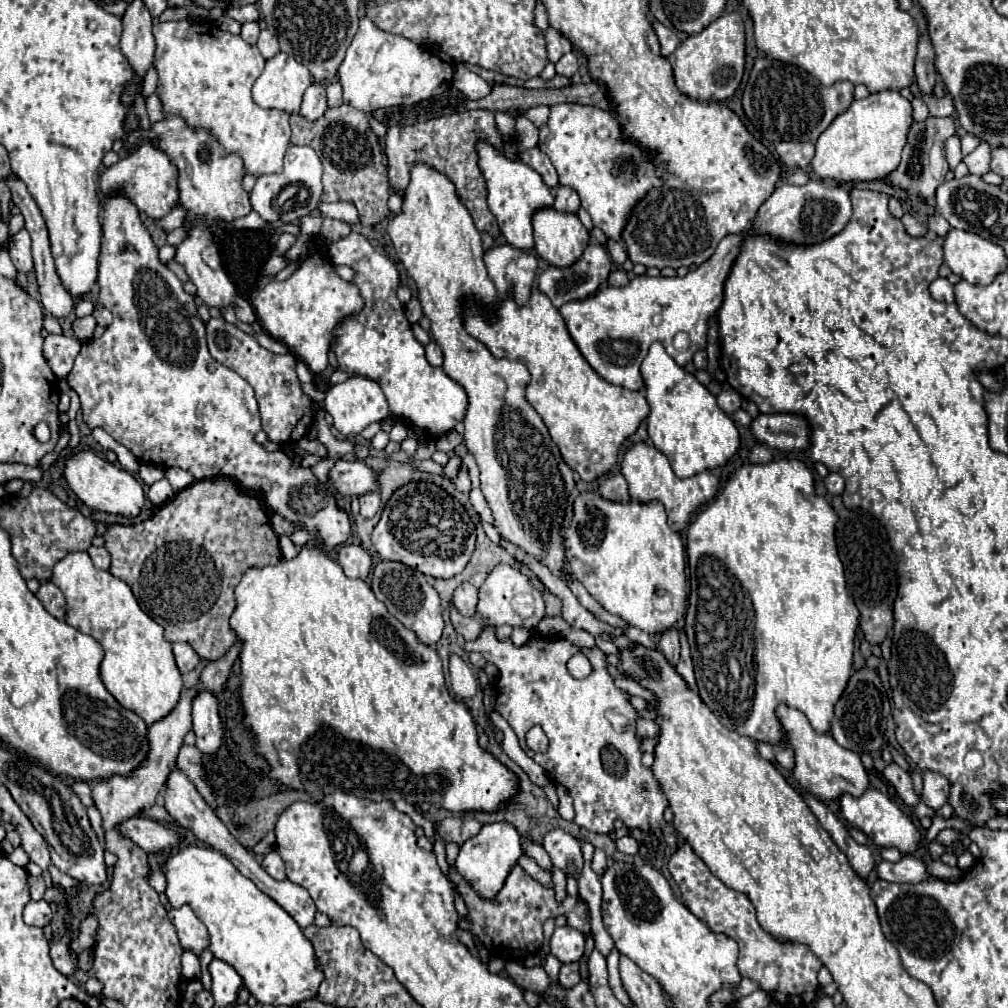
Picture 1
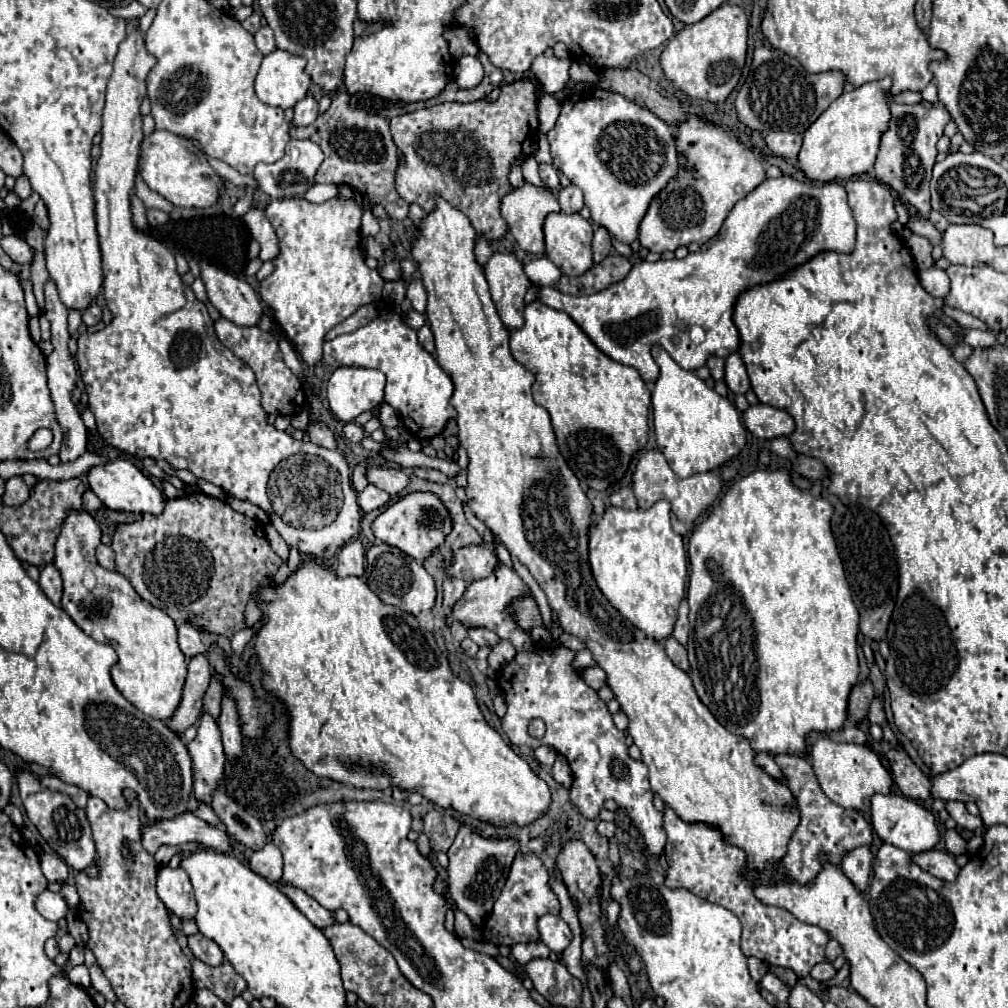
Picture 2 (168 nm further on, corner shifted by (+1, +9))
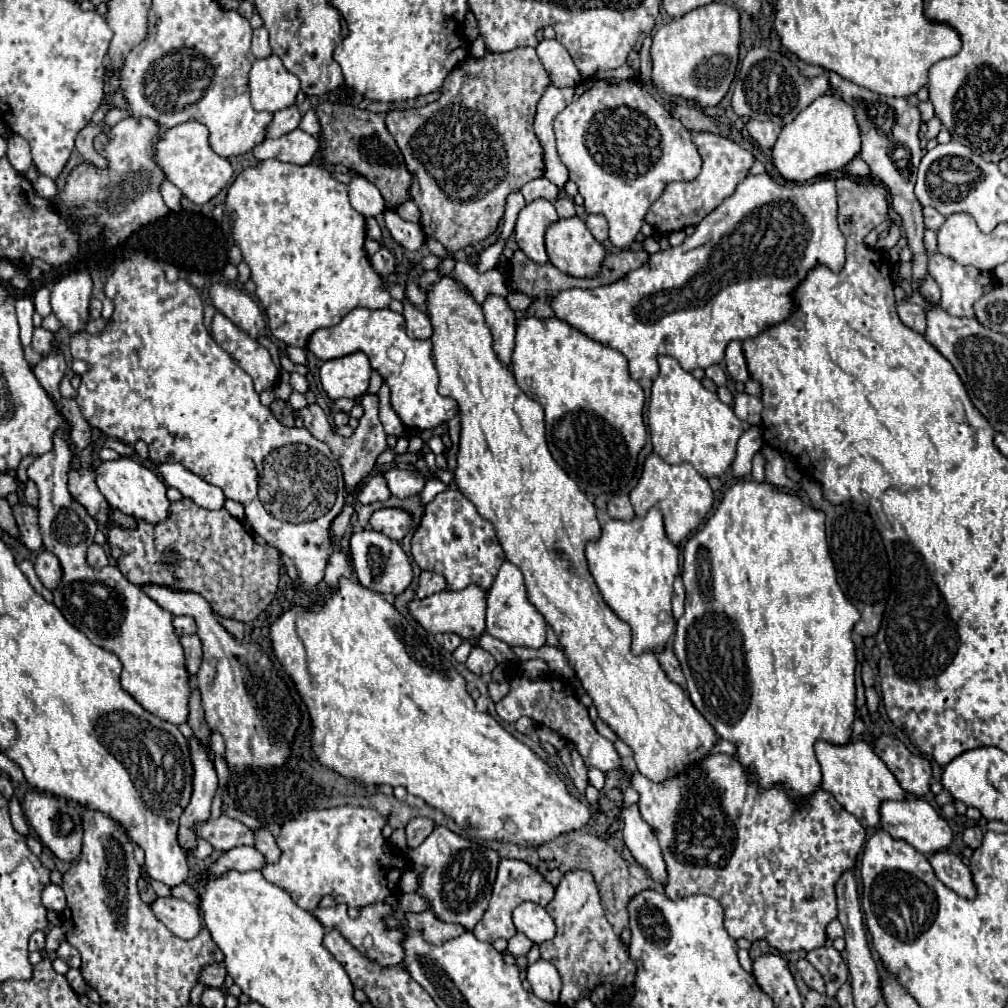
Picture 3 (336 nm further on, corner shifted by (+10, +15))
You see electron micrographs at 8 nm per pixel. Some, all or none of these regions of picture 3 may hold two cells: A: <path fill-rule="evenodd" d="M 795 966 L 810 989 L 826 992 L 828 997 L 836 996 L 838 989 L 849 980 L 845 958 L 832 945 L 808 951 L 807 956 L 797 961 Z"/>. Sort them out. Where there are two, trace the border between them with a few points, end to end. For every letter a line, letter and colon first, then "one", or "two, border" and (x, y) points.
A: two, border (805, 957), (823, 979), (825, 991)

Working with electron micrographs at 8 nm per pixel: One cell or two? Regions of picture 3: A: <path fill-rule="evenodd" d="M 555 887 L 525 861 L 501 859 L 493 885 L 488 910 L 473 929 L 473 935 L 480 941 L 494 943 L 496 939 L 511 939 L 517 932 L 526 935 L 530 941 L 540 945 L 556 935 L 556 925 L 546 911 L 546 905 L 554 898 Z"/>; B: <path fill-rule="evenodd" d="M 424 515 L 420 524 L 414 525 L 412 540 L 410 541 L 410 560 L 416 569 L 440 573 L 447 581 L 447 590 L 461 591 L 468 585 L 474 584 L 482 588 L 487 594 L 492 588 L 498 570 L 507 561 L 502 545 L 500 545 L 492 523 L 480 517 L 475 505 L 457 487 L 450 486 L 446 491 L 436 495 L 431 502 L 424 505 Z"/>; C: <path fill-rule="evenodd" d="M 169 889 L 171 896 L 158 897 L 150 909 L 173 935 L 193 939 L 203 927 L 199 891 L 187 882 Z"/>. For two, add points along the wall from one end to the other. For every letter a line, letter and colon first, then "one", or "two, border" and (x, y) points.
A: two, border (545, 907), (540, 903), (529, 900), (520, 902), (511, 911), (511, 921), (517, 931)
B: one
C: two, border (171, 896), (186, 900), (199, 912)

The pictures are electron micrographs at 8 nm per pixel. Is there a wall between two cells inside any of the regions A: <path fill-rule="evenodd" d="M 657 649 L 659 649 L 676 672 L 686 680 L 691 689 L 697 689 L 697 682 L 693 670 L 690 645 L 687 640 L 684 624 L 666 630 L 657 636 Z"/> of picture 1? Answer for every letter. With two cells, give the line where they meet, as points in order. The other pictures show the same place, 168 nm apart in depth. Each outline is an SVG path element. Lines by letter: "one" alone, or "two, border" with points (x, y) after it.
A: two, border (677, 626), (680, 656), (675, 666)

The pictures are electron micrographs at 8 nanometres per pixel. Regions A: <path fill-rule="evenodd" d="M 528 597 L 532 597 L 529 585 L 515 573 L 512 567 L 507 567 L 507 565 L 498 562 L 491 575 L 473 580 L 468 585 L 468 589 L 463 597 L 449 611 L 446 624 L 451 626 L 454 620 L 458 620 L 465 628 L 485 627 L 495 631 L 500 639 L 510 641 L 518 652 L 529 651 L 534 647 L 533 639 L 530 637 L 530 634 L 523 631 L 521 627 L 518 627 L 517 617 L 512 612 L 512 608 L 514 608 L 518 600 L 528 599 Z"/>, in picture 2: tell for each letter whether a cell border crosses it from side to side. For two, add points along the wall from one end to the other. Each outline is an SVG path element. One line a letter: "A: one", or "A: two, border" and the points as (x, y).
A: one

